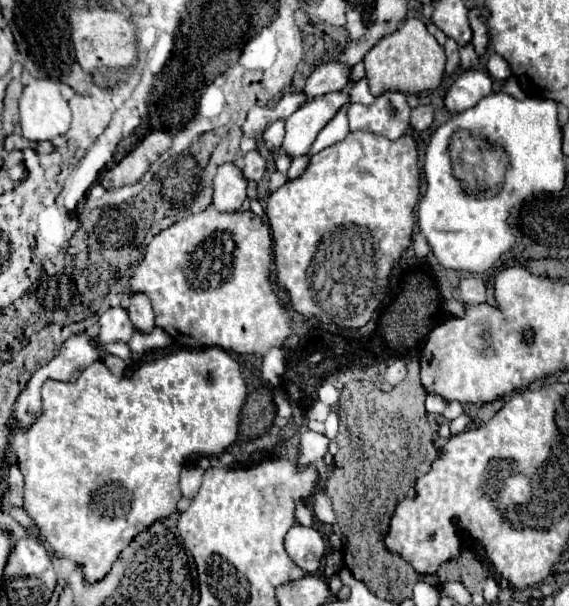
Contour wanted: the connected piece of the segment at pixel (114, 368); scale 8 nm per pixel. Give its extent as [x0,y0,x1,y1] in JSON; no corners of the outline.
[104,356,126,376]

